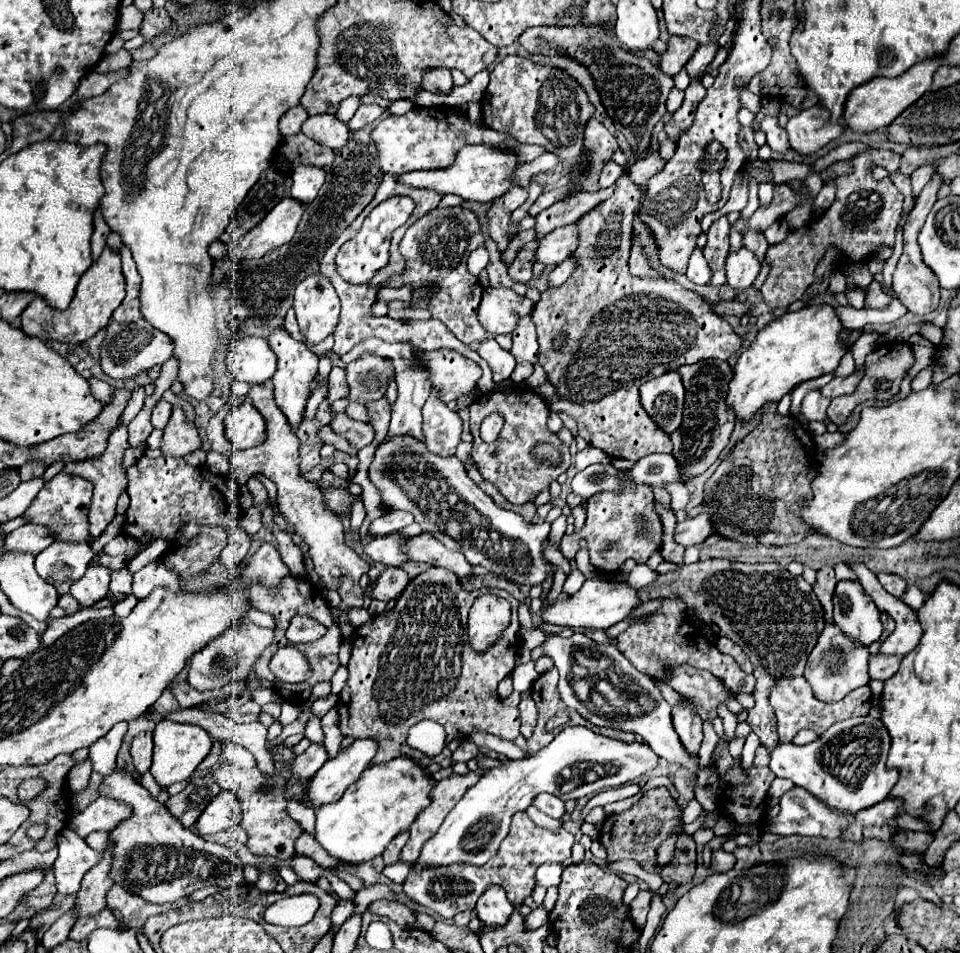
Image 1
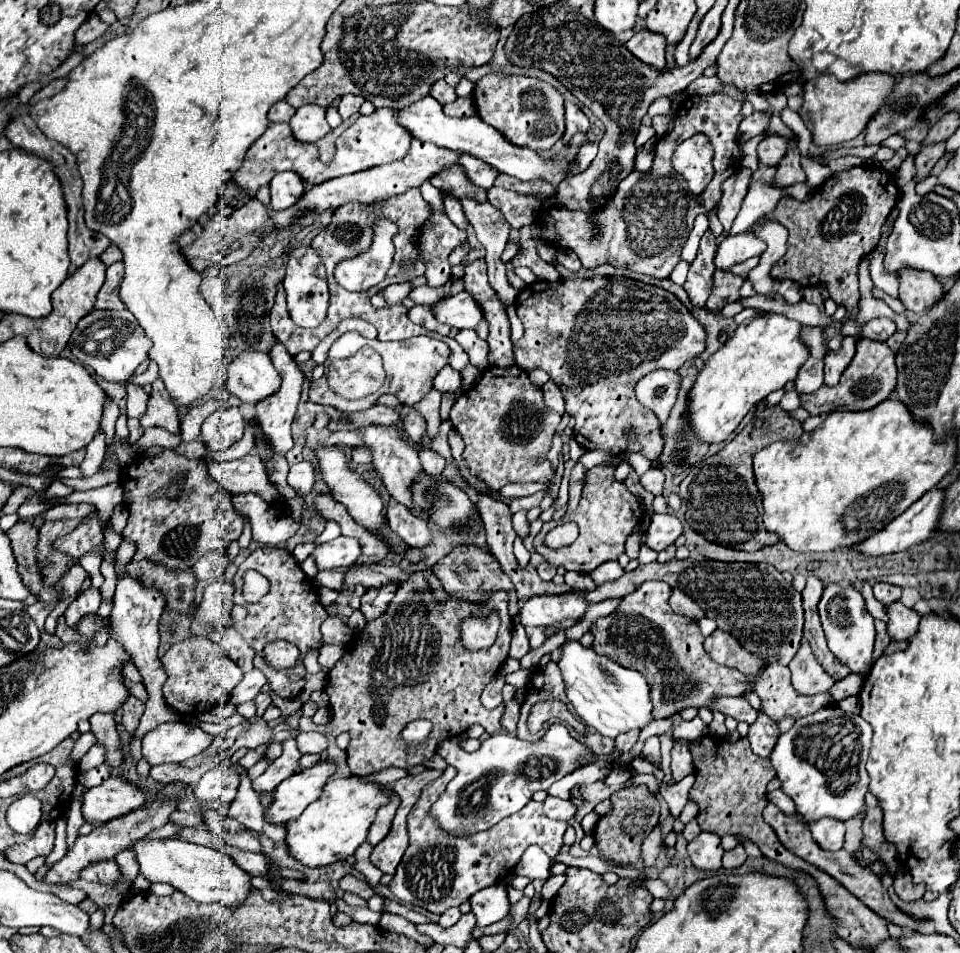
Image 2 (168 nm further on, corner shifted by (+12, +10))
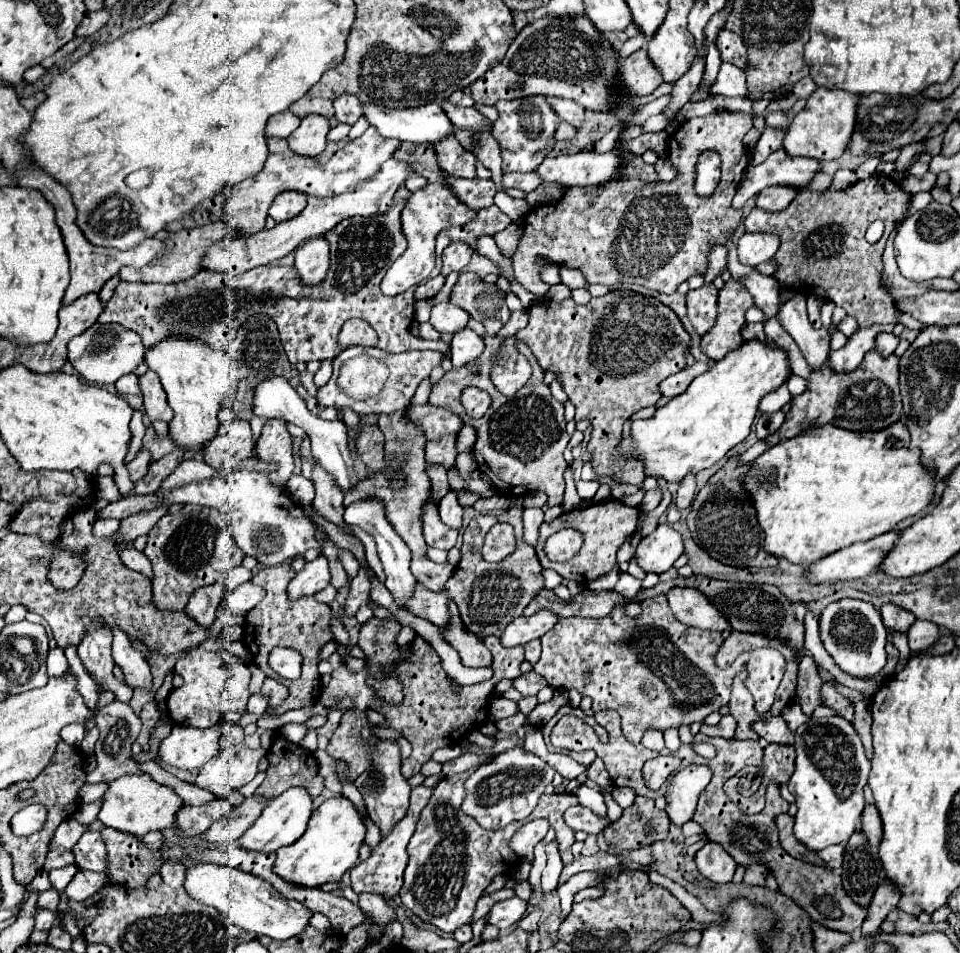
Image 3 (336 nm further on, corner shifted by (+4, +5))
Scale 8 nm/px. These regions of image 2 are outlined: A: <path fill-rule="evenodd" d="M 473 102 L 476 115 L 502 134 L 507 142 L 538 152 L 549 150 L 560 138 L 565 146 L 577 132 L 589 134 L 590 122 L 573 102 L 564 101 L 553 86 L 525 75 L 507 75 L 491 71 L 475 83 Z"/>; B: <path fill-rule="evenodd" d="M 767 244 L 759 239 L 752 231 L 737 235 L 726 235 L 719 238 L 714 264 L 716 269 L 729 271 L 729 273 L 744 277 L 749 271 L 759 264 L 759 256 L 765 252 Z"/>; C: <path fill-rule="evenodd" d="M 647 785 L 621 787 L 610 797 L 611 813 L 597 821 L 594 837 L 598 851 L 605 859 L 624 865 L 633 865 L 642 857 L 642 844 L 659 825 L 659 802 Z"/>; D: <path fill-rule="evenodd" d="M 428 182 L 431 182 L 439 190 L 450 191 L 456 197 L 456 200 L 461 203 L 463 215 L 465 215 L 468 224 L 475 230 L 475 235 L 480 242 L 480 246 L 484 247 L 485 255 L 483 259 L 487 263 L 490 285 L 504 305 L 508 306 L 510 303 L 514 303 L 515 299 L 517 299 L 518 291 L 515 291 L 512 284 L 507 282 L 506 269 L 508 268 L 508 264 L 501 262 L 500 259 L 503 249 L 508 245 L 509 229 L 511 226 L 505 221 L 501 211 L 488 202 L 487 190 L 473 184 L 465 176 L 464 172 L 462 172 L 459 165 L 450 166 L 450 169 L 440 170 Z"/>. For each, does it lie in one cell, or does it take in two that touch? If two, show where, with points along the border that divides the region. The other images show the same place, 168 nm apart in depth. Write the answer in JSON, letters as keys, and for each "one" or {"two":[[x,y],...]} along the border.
{"A":{"two":[[564,101],[564,120],[563,138]]},"B":{"two":[[758,257],[752,256],[742,262],[734,263],[727,270]]},"C":"one","D":{"two":[[456,197],[469,196],[481,202],[487,201]]}}

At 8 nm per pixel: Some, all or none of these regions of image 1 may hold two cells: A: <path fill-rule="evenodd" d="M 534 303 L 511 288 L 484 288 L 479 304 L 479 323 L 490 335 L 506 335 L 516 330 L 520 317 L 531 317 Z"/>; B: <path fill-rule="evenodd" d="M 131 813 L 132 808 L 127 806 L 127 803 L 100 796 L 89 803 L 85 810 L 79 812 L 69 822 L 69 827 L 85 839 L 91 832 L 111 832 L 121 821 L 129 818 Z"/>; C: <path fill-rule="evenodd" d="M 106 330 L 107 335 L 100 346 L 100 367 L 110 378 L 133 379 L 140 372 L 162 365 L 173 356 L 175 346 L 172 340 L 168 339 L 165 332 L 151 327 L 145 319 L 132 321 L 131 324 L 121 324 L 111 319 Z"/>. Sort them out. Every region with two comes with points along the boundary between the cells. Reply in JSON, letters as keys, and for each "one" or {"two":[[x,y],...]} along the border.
{"A":"one","B":"one","C":"one"}

